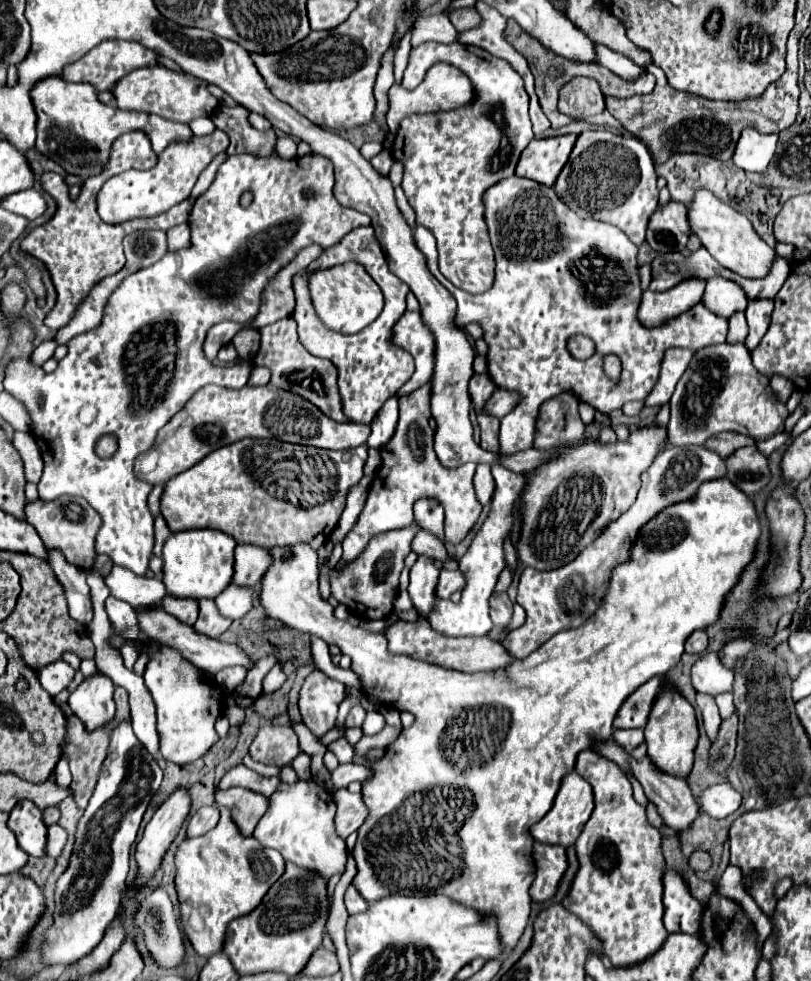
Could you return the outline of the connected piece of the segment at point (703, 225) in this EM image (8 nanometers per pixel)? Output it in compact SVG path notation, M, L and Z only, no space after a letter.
M698 190L694 194L694 200L688 206L688 224L690 224L692 234L696 234L700 238L702 246L724 268L738 272L740 276L748 276L748 278L762 278L768 272L768 268L774 260L774 254L776 254L774 248L770 248L766 242L762 242L758 238L750 220L744 218L744 214L740 214L734 208L730 208L728 204L720 202L710 190Z

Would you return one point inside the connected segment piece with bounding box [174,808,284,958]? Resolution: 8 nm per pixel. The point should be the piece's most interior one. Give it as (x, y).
(222, 875)

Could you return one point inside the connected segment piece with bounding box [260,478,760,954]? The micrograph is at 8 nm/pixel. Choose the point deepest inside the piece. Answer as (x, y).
(563, 697)

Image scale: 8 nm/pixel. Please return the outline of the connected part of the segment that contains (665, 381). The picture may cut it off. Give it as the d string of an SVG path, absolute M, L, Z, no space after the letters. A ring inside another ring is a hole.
M670 348L664 354L658 384L656 384L656 388L652 388L650 396L644 400L646 406L662 406L664 402L670 400L670 396L674 392L674 386L680 380L680 376L684 374L692 356L693 351L682 348Z

